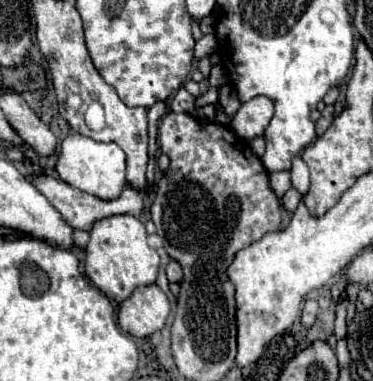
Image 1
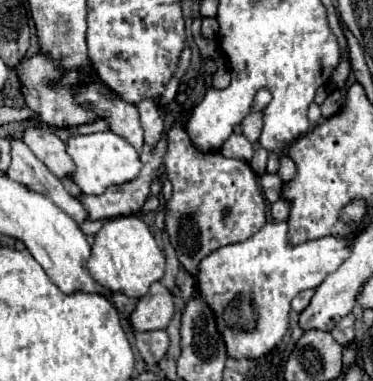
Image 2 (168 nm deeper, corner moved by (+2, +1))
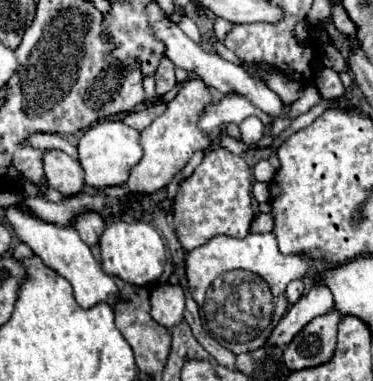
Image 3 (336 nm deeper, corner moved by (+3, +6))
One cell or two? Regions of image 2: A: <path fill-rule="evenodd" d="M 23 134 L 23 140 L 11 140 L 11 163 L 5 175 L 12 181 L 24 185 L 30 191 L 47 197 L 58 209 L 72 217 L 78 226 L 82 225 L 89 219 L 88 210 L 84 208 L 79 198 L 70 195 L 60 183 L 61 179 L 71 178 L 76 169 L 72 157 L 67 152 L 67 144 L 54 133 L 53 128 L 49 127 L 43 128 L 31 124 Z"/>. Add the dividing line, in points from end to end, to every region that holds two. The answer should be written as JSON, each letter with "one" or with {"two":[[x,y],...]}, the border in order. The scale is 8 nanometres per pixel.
{"A":{"two":[[23,139],[23,142],[31,152],[60,179]]}}

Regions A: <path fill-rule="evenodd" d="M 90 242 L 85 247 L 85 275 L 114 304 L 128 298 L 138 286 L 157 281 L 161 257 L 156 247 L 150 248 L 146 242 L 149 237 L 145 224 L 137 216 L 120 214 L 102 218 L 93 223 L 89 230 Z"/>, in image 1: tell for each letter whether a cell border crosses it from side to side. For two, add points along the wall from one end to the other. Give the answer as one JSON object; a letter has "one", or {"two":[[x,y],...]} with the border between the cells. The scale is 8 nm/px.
{"A":"one"}

